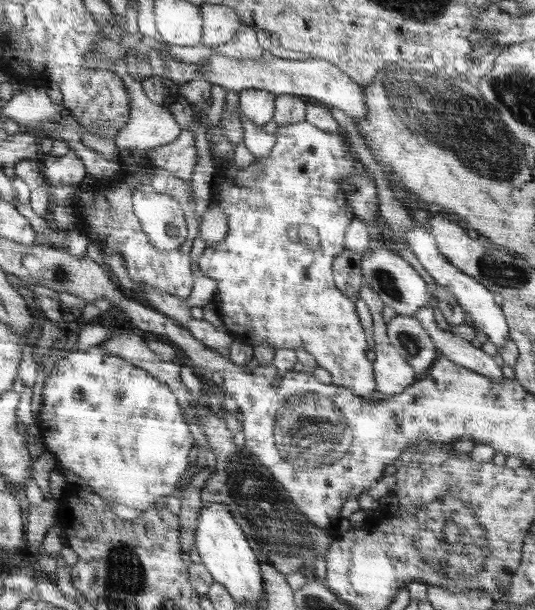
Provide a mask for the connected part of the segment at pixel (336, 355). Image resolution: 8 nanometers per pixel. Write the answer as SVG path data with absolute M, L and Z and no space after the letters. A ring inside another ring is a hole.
M306 120L300 123L279 126L274 134L275 142L274 147L270 150L270 155L254 160L248 167L239 168L236 167L233 162L235 147L224 135L221 123L219 122L218 125L213 128L208 128L206 137L209 141L209 145L211 145L212 155L219 155L219 157L225 161L221 165L221 168L216 171L216 176L218 174L223 175L224 179L220 181L220 184L215 184L210 206L214 206L215 209L219 209L227 214L228 233L227 236L218 243L207 245L201 253L198 263L200 274L216 280L216 302L219 306L219 316L223 321L223 325L227 327L227 330L234 339L240 339L253 347L259 343L269 343L275 349L284 348L294 350L297 347L302 347L314 356L318 366L323 367L326 371L331 373L333 379L332 384L351 389L354 394L362 397L362 395L374 394L374 391L377 390L377 381L374 381L375 371L372 371L372 361L368 361L368 357L366 357L364 327L362 327L360 321L358 321L358 313L356 313L356 309L354 309L354 303L352 303L342 291L334 289L334 279L332 279L332 263L334 263L334 257L344 251L346 230L352 219L352 208L348 206L346 196L342 194L342 191L339 191L339 181L347 178L354 169L356 169L354 168L354 162L352 162L352 153L349 150L347 151L346 146L343 145L342 136L343 135L338 131L327 132L317 126L313 126ZM294 223L310 223L310 225L318 230L319 238L321 239L319 249L310 250L304 247L298 240L290 241L290 239L288 239L288 229L290 229L290 225L294 225Z

